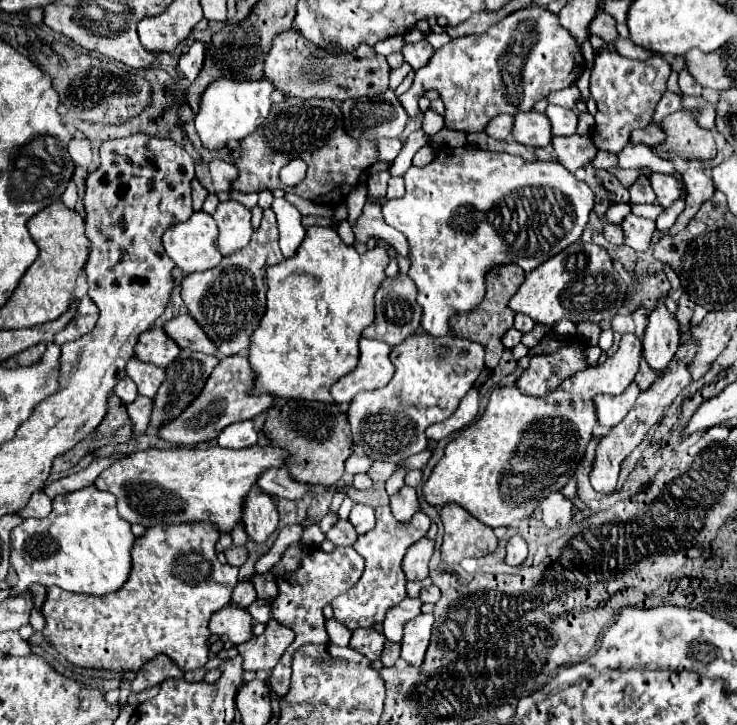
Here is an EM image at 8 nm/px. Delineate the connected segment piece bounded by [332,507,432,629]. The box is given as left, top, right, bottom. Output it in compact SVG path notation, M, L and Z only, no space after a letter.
M376 507L376 527L366 535L358 535L354 543L354 549L366 559L366 569L360 581L350 587L350 591L346 591L344 595L338 595L338 599L334 599L332 603L334 617L340 623L344 623L348 629L372 627L376 623L382 623L386 611L406 597L406 575L402 571L402 559L408 547L426 535L430 523L430 517L422 511L418 511L410 521L400 523L394 519L390 507Z

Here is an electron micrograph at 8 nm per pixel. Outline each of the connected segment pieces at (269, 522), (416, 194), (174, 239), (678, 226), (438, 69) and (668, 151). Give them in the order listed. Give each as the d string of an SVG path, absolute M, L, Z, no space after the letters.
M254 487L254 495L246 497L246 511L242 511L246 533L252 541L264 543L278 527L278 511L270 495L260 487Z
M464 145L464 147L442 147L436 151L436 157L432 163L428 163L426 167L410 167L406 173L404 173L404 181L406 181L406 193L404 197L400 199L392 199L392 201L386 201L384 207L382 207L382 213L384 213L384 219L388 225L396 227L398 231L402 231L410 243L410 261L412 261L412 267L410 267L410 277L414 279L416 287L418 287L418 303L422 305L422 327L426 329L426 333L430 335L436 335L436 337L442 337L442 335L454 335L450 325L448 325L448 319L456 313L468 313L472 311L484 297L484 275L494 267L494 265L502 265L502 263L516 263L520 265L522 269L526 271L532 271L536 269L538 265L542 265L546 259L558 255L562 249L566 249L568 245L576 243L588 223L588 213L592 211L594 207L594 193L592 189L582 183L582 181L576 181L576 177L566 171L558 161L524 161L522 157L518 155L508 155L508 153L492 153L492 151L484 151L484 149L478 149L474 145Z
M198 211L192 213L188 221L168 227L162 241L168 257L176 263L176 267L190 275L194 271L212 269L220 263L222 255L214 245L216 237L218 229L212 215Z
M690 161L688 171L684 173L684 185L686 185L686 209L678 215L676 223L670 227L670 233L678 233L686 227L686 223L698 213L698 209L702 207L704 201L708 201L714 193L714 185L712 179L704 173L704 169L700 167L700 161Z
M526 7L520 11L510 13L500 23L492 25L484 33L472 33L466 37L456 37L450 43L446 43L442 49L438 49L432 59L416 71L414 85L398 97L410 119L418 115L418 99L428 91L436 89L444 101L446 107L446 127L456 131L480 131L486 127L490 117L496 117L500 113L516 115L518 111L528 111L528 105L536 105L540 99L546 99L552 91L564 89L576 81L576 77L584 71L584 57L574 43L574 37L570 31L566 31L558 23L558 15L550 13L544 7Z
M676 111L660 123L666 139L656 147L656 153L664 159L712 159L716 155L714 137L708 129L698 127L692 111Z

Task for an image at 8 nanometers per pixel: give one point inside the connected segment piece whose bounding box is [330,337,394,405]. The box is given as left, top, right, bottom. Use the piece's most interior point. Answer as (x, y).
(375, 369)

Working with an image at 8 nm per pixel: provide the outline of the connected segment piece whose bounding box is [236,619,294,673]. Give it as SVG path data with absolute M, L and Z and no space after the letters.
M270 619L266 623L266 631L260 637L252 637L250 641L236 647L242 657L242 669L270 673L292 641L294 631L280 625L276 619Z

